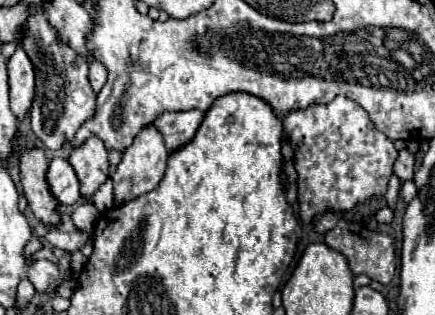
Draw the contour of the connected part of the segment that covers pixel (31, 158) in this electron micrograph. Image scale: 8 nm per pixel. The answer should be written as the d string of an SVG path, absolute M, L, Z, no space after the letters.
M33 147L33 149L19 151L17 163L19 163L21 187L23 187L23 193L29 201L33 215L37 219L41 219L43 223L47 223L49 227L53 227L55 223L59 223L59 215L57 215L59 203L51 195L47 179L45 179L49 161L47 161L43 149Z

